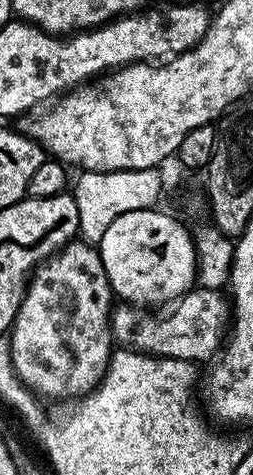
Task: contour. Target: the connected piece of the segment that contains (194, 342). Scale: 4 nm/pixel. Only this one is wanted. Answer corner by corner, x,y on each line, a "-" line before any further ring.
199,286
175,299
170,309
116,305
109,315
109,329
112,339
120,347
134,348
148,356
207,364
220,353
224,345
229,330
229,302
223,290

